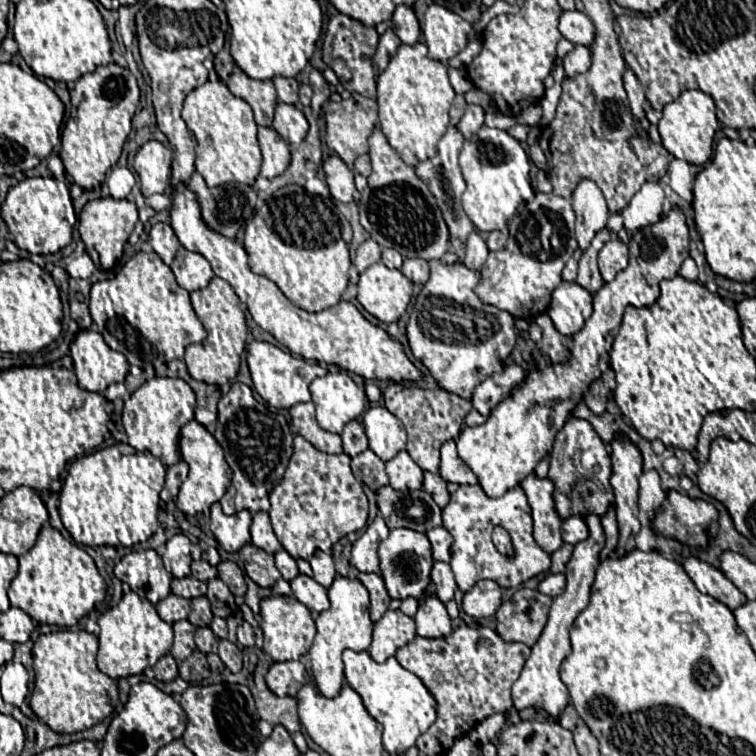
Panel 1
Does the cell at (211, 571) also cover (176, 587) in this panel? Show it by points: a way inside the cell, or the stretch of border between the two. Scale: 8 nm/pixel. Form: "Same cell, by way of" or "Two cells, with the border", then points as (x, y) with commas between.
Two cells, with the border (190, 575), (193, 576), (193, 578), (198, 578), (200, 581), (208, 583)

